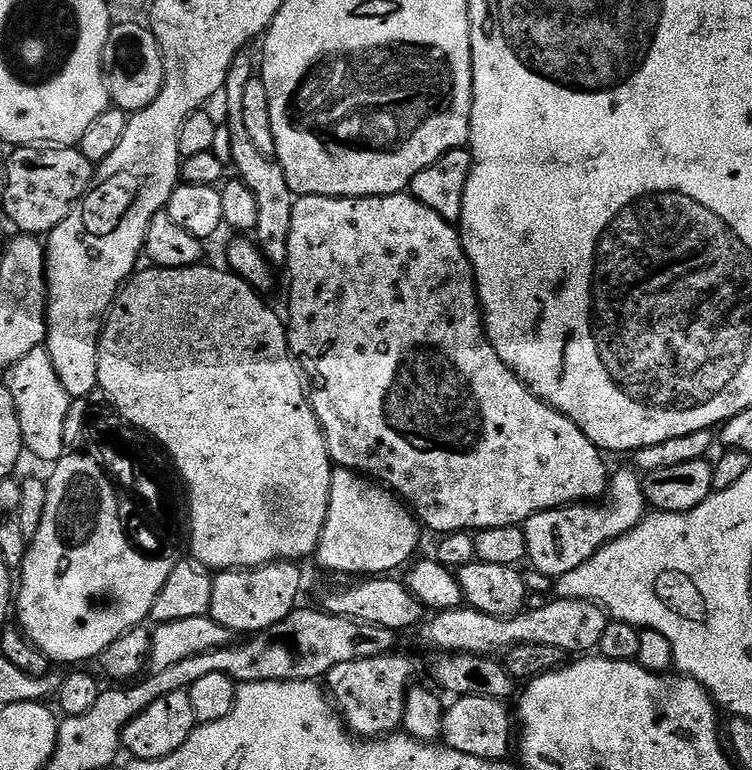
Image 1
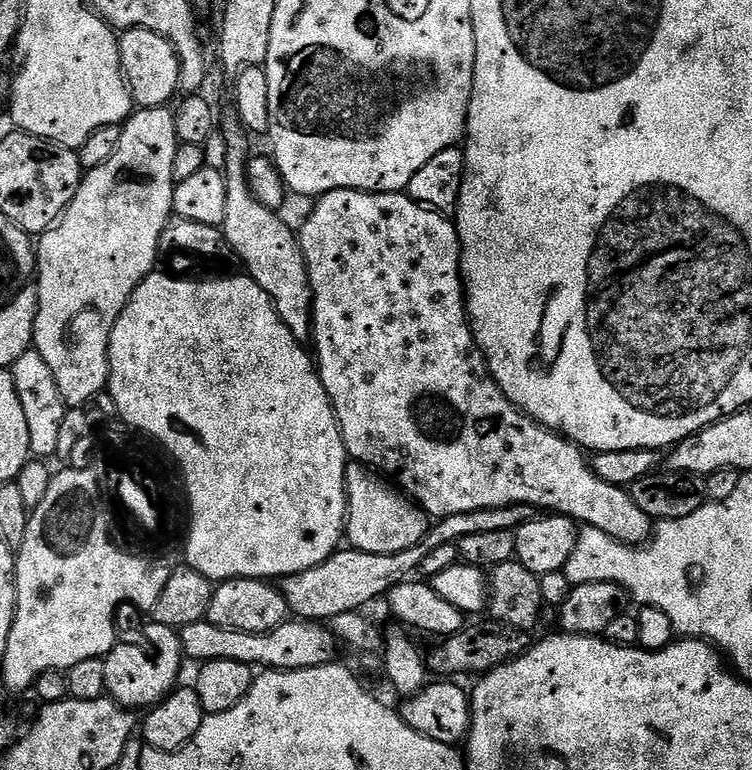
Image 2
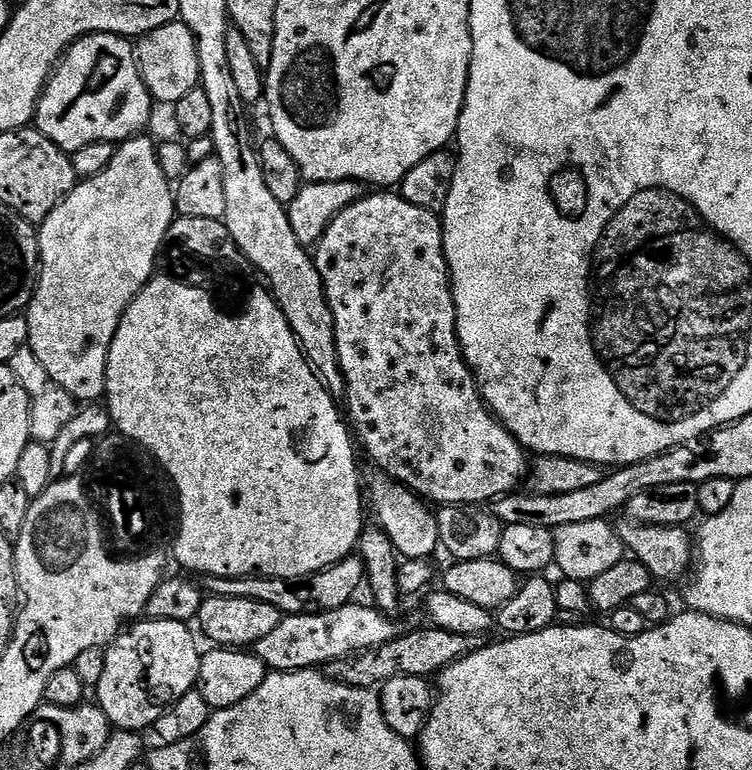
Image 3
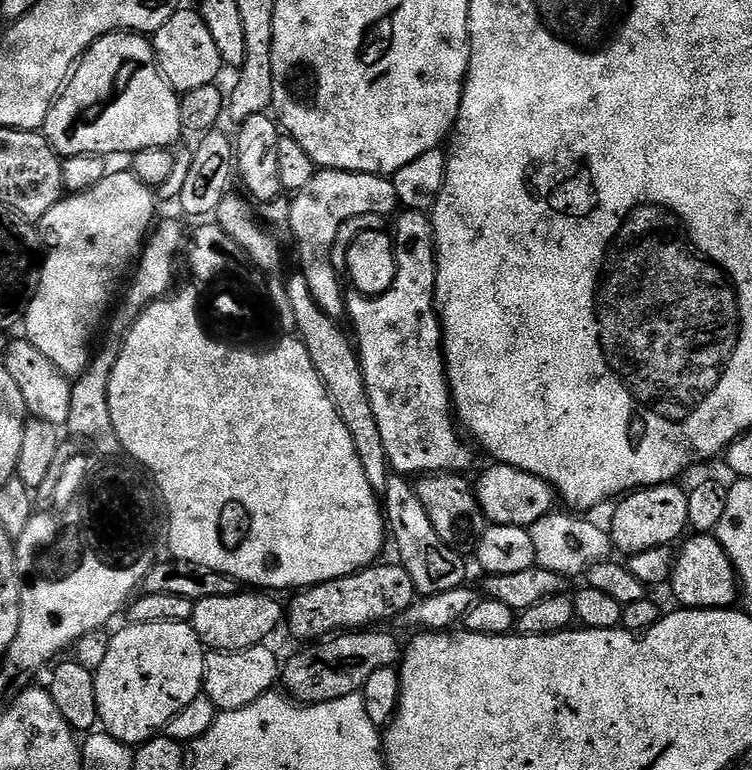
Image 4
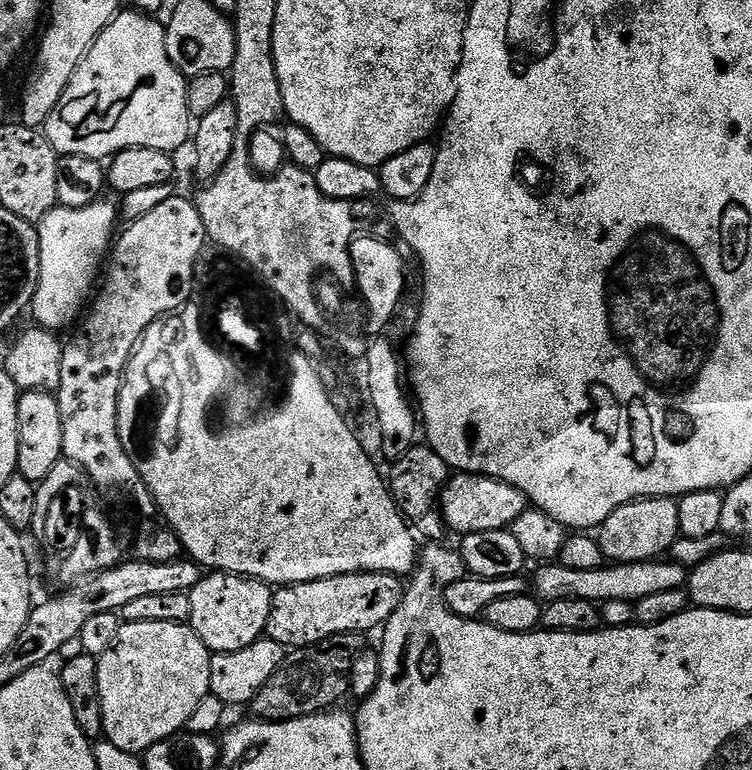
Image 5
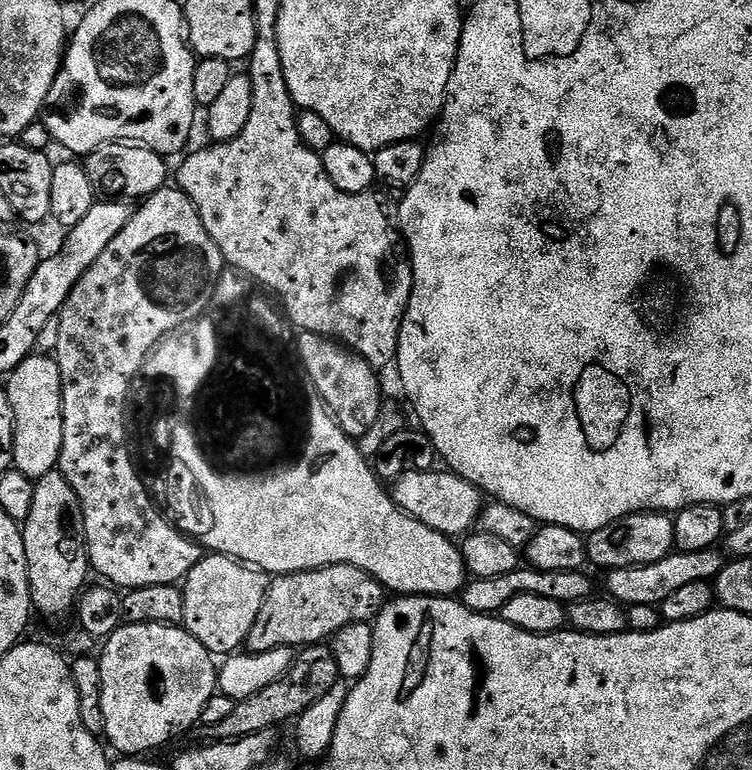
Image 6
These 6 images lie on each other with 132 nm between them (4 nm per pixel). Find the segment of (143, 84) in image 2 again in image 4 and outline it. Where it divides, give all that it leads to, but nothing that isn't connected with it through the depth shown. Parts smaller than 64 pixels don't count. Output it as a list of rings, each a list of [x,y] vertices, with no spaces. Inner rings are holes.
[[[181,6],[172,17],[162,22],[162,26],[151,37],[151,41],[161,74],[178,94],[198,90],[198,86],[215,84],[221,79],[220,71],[225,65],[218,52],[218,45],[210,34],[210,26],[206,26],[206,22],[195,7]]]

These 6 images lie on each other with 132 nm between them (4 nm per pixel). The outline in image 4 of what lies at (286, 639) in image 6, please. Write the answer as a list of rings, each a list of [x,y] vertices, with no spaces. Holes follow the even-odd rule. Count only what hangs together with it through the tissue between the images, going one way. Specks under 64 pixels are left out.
[[[377,562],[367,568],[361,568],[360,571],[352,573],[351,576],[343,576],[342,578],[338,578],[337,580],[331,580],[330,582],[322,582],[321,584],[316,584],[312,588],[306,588],[295,593],[296,596],[292,600],[292,605],[287,605],[286,608],[286,628],[288,624],[288,628],[293,632],[294,635],[297,636],[298,639],[304,640],[300,642],[316,642],[321,638],[327,638],[333,634],[339,633],[341,630],[364,630],[369,626],[376,626],[379,620],[390,620],[394,616],[396,618],[403,617],[404,611],[412,605],[416,599],[418,599],[418,593],[416,587],[414,586],[414,582],[410,578],[410,574],[405,570],[404,567],[401,566],[399,562],[392,562],[392,564],[384,564],[385,562]]]

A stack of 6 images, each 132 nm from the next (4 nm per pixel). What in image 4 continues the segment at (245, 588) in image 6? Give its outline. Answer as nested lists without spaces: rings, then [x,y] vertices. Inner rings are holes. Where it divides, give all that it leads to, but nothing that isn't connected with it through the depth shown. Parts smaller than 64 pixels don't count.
[[[241,590],[229,596],[197,600],[190,621],[192,629],[204,645],[217,652],[237,652],[265,643],[269,639],[267,636],[279,624],[281,627],[286,616],[282,604],[280,608],[279,602],[272,596],[275,595],[264,590]]]

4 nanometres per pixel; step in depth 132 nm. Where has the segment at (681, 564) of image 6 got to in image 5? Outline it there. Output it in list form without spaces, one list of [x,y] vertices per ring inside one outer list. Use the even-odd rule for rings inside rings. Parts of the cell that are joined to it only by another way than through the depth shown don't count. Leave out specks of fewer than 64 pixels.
[[[657,558],[630,562],[629,564],[609,563],[594,570],[570,570],[570,566],[559,562],[548,562],[536,572],[535,595],[547,602],[558,598],[582,598],[591,604],[603,606],[608,602],[628,602],[635,606],[642,598],[651,598],[665,590],[678,590],[687,585],[689,569],[675,564],[671,558]]]

